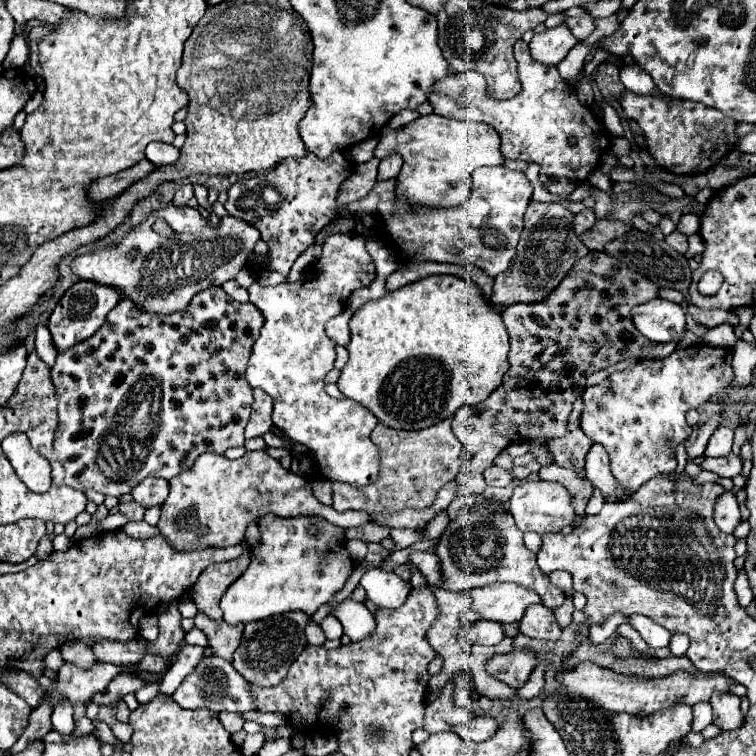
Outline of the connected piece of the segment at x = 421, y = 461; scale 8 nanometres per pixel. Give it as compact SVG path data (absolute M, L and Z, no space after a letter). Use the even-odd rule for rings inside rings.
M450 420L434 424L426 430L392 430L378 424L372 430L372 440L380 448L380 480L364 488L348 488L348 484L332 484L334 508L344 510L364 510L372 512L398 512L400 508L424 508L432 504L436 492L456 478L460 472L462 444L456 440Z

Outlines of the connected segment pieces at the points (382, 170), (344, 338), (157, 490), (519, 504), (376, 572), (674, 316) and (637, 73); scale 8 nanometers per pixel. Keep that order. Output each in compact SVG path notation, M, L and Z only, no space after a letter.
M398 154L380 160L378 180L390 180L390 178L394 178L394 176L400 172L400 168L402 168L402 158L400 158Z
M344 308L338 316L330 318L326 324L326 334L340 346L346 346L350 342L350 330L348 330L348 322L352 318L352 310Z
M144 478L138 486L134 486L132 490L132 498L134 502L142 504L144 508L150 508L150 506L160 506L164 504L168 496L168 482L166 480L160 480L160 478Z
M524 480L518 486L514 486L514 492L510 496L510 514L514 516L516 526L522 532L532 530L538 532L540 536L548 532L560 532L576 518L568 490L558 482L544 482L544 480L536 480L536 482Z
M382 568L368 570L360 586L366 590L366 596L378 606L378 608L390 608L396 610L400 604L404 604L408 592L410 592L410 582L402 580L394 572L386 572Z
M662 298L634 306L632 322L650 342L678 342L686 332L684 308Z
M638 64L622 66L620 68L620 80L628 90L632 90L636 94L652 94L656 90L656 84L652 82L650 74L644 72Z

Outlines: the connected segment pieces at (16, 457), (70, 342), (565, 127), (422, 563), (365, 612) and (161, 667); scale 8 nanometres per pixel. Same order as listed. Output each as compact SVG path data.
M12 432L2 442L4 454L14 466L20 480L32 490L32 492L46 492L52 484L50 476L50 464L48 460L38 454L30 442L28 436L22 432Z
M76 282L58 302L58 306L54 308L50 320L48 320L48 330L50 330L50 336L52 336L52 342L60 352L72 348L74 344L78 342L84 342L88 340L106 320L108 312L118 304L120 300L120 294L114 292L114 288L104 288L104 286L98 286L98 284L92 284L92 282Z
M526 42L514 44L514 56L518 62L518 78L522 90L510 100L496 100L486 96L486 80L478 72L450 74L438 80L428 92L428 102L434 114L456 120L484 122L492 126L502 138L502 154L510 160L522 160L538 164L540 174L548 178L568 178L582 182L600 164L600 154L608 150L608 132L594 118L594 114L580 104L576 88L564 82L556 66L546 66L530 56Z
M414 552L410 554L410 562L426 576L428 584L434 588L440 588L442 584L442 568L438 562L438 556L434 552Z
M344 600L340 604L334 604L334 608L330 610L330 616L340 620L344 634L352 642L368 636L368 632L372 632L376 624L370 610L362 602L354 602L354 600Z
M144 656L144 660L140 662L142 672L164 672L166 668L168 668L168 660L160 656Z

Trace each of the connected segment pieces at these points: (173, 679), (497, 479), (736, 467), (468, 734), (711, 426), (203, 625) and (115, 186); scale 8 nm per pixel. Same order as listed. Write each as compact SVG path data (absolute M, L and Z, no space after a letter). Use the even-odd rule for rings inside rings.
M184 644L180 652L174 656L170 668L166 670L162 682L160 682L160 696L172 696L178 688L178 684L184 680L184 676L192 674L192 670L202 660L202 648L200 646L188 646Z
M490 466L486 472L484 472L484 480L488 486L508 486L514 478L508 470L500 468L500 466Z
M734 454L730 456L722 456L722 458L706 458L702 464L700 464L702 470L710 470L722 478L734 478L742 472L742 460Z
M474 716L472 720L454 726L452 730L466 742L484 742L494 736L498 722L488 716Z
M712 416L710 422L694 428L694 432L686 440L686 456L688 456L688 460L700 458L704 454L706 444L708 444L708 438L720 426L720 422L722 422L722 416Z
M202 612L194 618L194 622L196 622L196 628L200 628L206 634L212 654L232 662L232 654L238 648L240 638L242 638L242 626L228 626L224 624L224 620L212 622Z
M142 160L138 162L136 166L120 172L120 174L112 174L112 176L106 176L106 178L100 178L92 184L90 188L90 198L92 200L98 200L98 202L104 202L104 200L110 200L110 198L116 198L120 196L126 188L130 188L134 182L146 178L156 166L150 162L150 160Z

